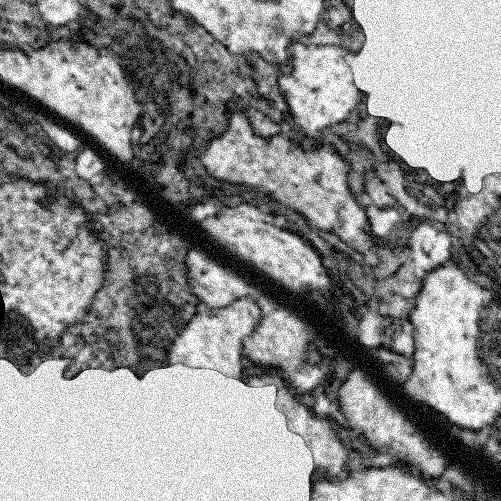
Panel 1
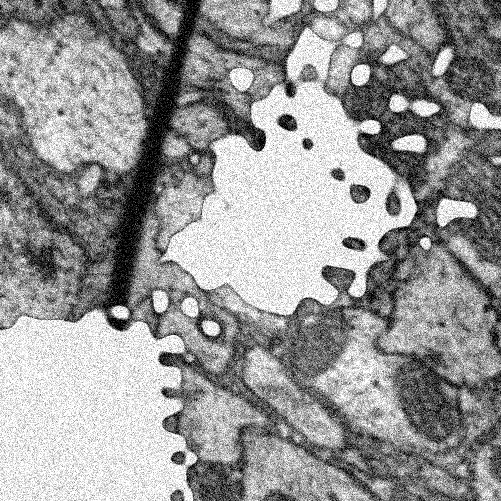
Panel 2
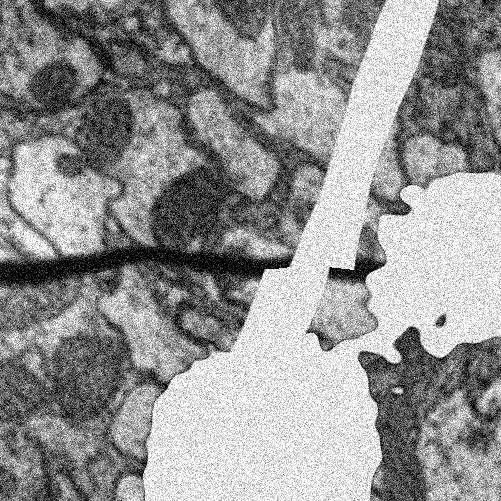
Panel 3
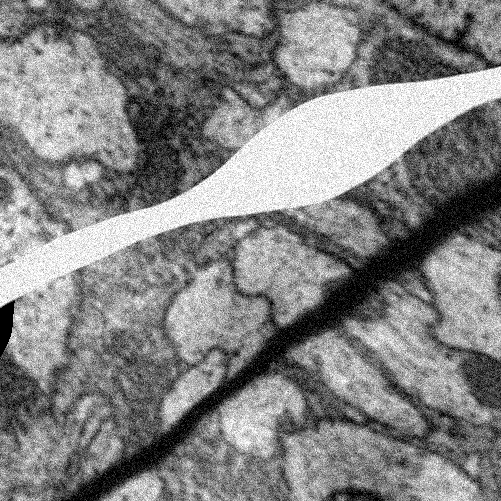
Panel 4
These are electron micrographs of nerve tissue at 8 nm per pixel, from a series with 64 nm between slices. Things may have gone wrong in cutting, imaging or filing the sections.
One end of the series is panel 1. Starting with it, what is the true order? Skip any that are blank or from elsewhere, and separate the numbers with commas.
1, 4, 2, 3

